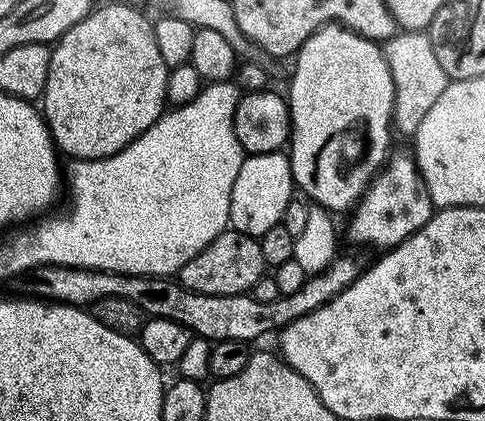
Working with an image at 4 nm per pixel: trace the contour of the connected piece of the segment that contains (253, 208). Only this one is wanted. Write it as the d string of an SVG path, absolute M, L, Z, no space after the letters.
M283 150L248 155L242 161L242 169L238 169L238 177L234 177L234 189L230 189L231 230L259 237L266 229L284 222L286 205L293 198L292 160Z

